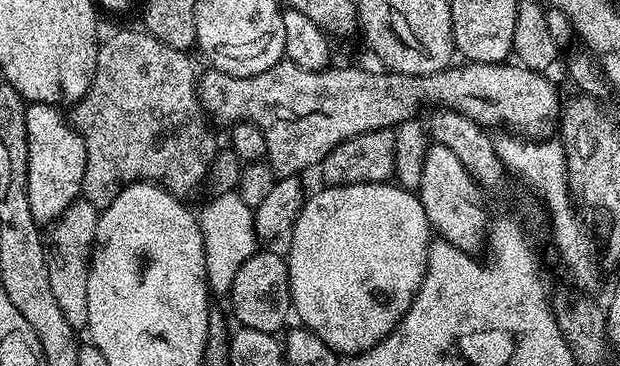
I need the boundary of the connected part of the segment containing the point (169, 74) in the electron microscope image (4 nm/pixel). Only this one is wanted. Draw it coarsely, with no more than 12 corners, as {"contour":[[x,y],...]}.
{"contour":[[153,34],[100,44],[69,117],[81,197],[186,198],[217,144],[194,63]]}

